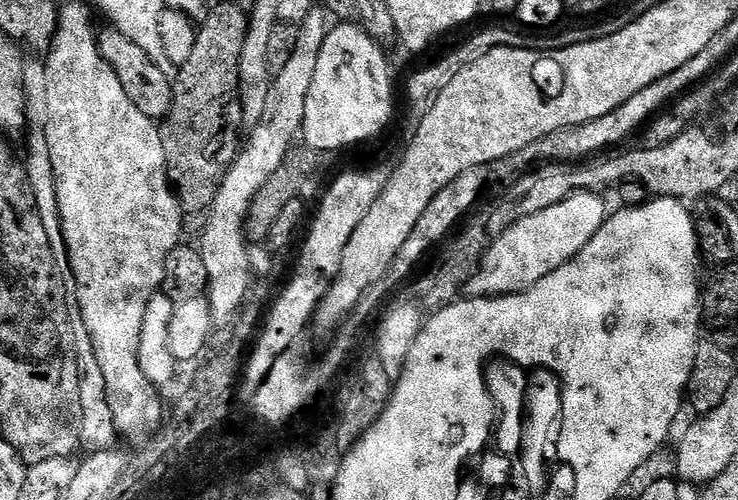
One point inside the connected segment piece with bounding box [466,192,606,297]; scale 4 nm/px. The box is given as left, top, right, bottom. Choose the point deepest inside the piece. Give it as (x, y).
(519, 258)

